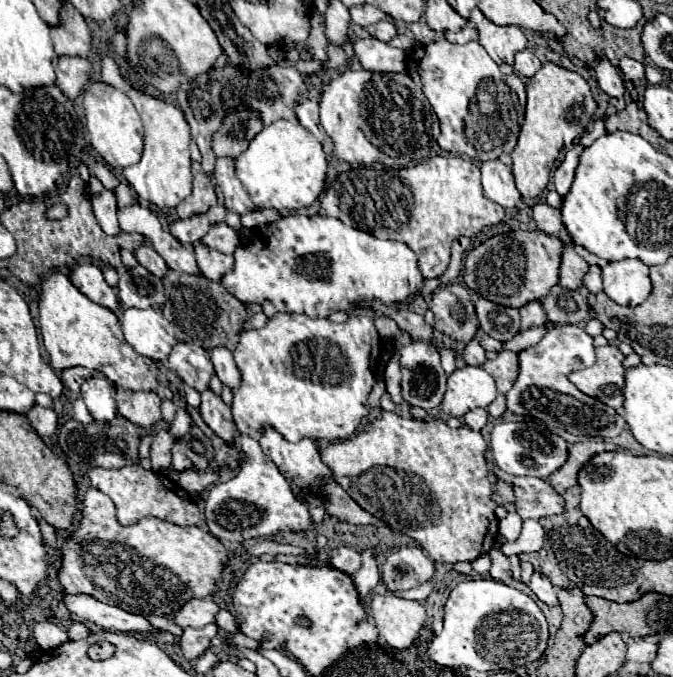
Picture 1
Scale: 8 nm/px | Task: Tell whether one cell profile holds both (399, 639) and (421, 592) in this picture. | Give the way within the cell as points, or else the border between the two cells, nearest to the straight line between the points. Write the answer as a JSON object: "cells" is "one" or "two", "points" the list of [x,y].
{"cells":"two","points":[[393,592],[393,594],[396,595],[396,597],[422,602]]}

